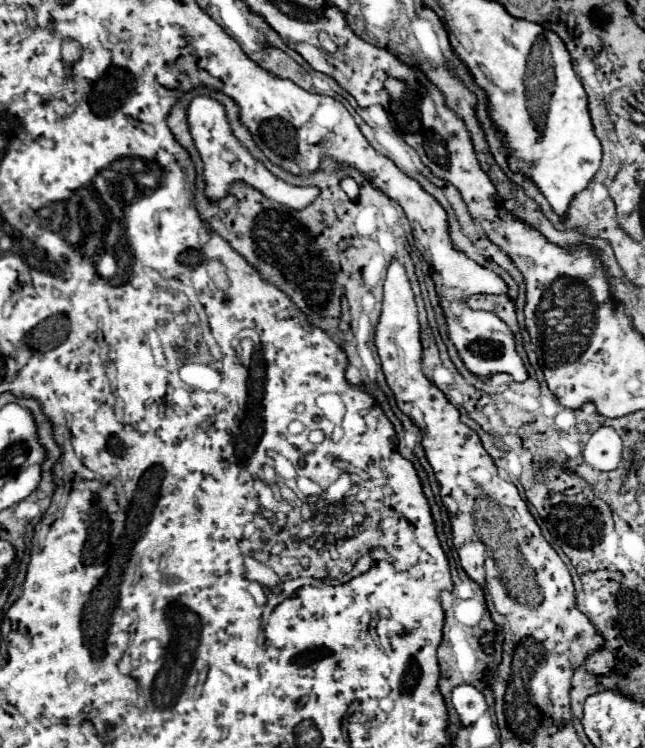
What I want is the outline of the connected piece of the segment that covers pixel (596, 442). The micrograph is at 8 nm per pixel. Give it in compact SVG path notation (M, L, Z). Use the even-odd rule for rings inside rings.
M603 426L599 428L587 442L583 450L583 460L593 470L607 472L607 462L619 462L621 460L621 438L613 428Z

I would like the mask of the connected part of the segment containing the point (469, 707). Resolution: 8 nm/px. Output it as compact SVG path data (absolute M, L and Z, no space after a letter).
M467 684L465 686L457 686L453 690L451 700L453 700L453 706L457 710L459 722L465 728L475 724L485 714L485 710L487 710L487 702L485 702L483 694L477 688L467 686Z

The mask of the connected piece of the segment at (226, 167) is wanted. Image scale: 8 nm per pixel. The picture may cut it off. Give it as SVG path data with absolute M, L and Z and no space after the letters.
M197 96L193 98L193 102L189 104L189 114L187 114L187 124L191 130L191 136L195 140L195 148L201 154L201 160L205 164L205 196L209 202L217 202L221 198L225 198L229 194L229 186L233 182L245 182L247 186L255 188L257 192L261 192L265 198L275 200L283 206L289 206L291 210L303 210L307 208L315 196L319 194L317 188L297 188L297 186L289 186L287 182L275 178L259 160L251 158L247 154L247 150L241 146L241 142L231 136L231 128L225 120L225 110L223 106L207 96Z

